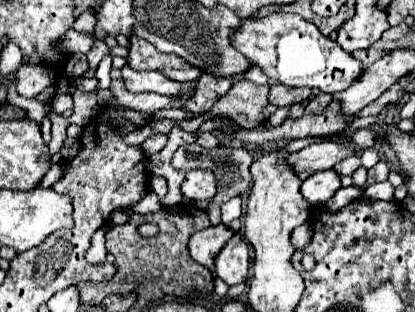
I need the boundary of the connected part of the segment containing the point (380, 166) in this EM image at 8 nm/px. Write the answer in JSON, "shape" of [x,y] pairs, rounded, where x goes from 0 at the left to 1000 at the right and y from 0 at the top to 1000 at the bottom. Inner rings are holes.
{"shape":[[[908,519],[899,538],[887,545],[884,590],[928,580],[935,574],[937,554],[937,532],[928,519]]]}

